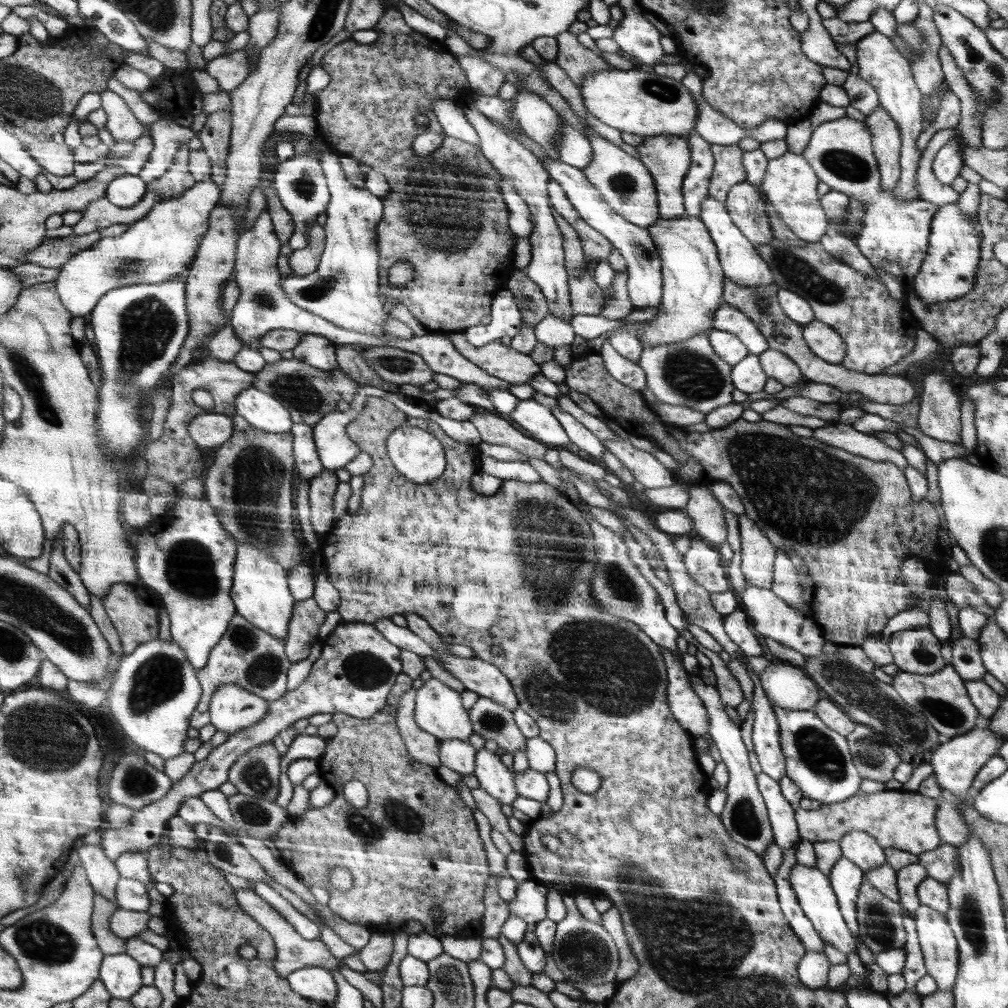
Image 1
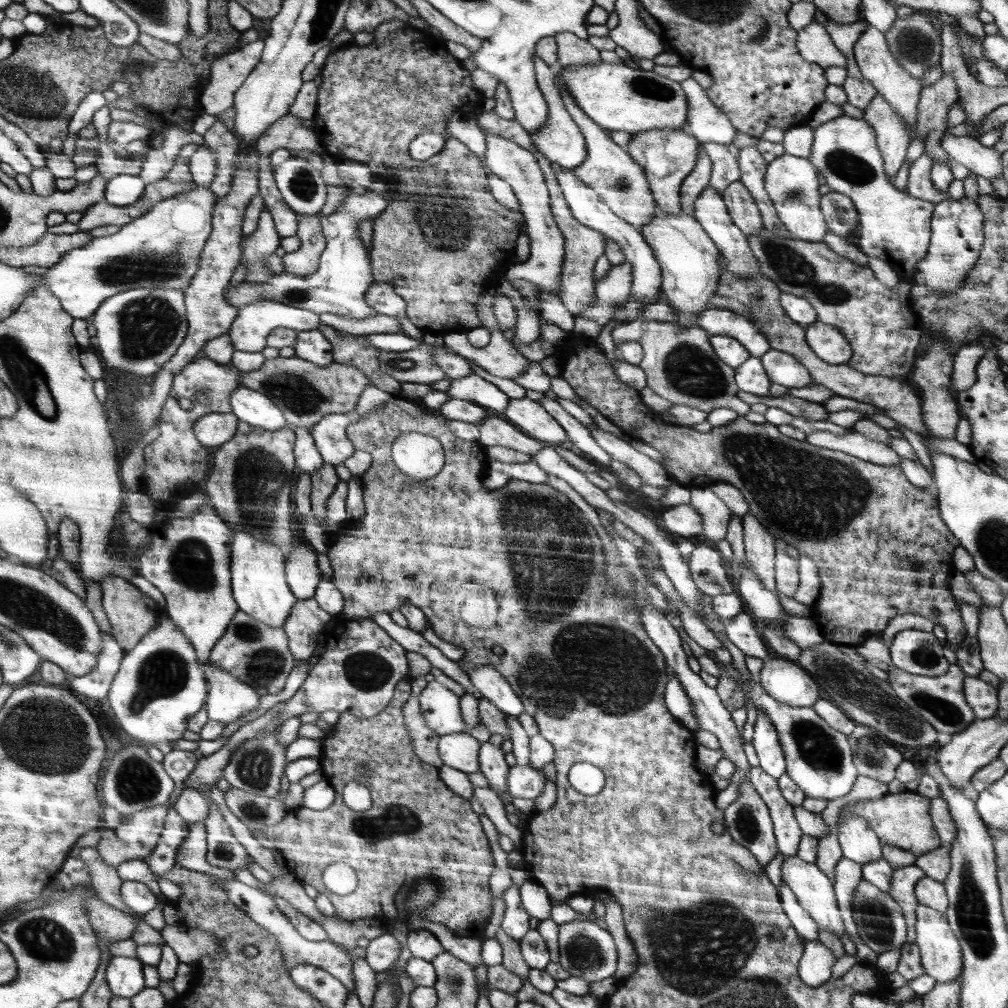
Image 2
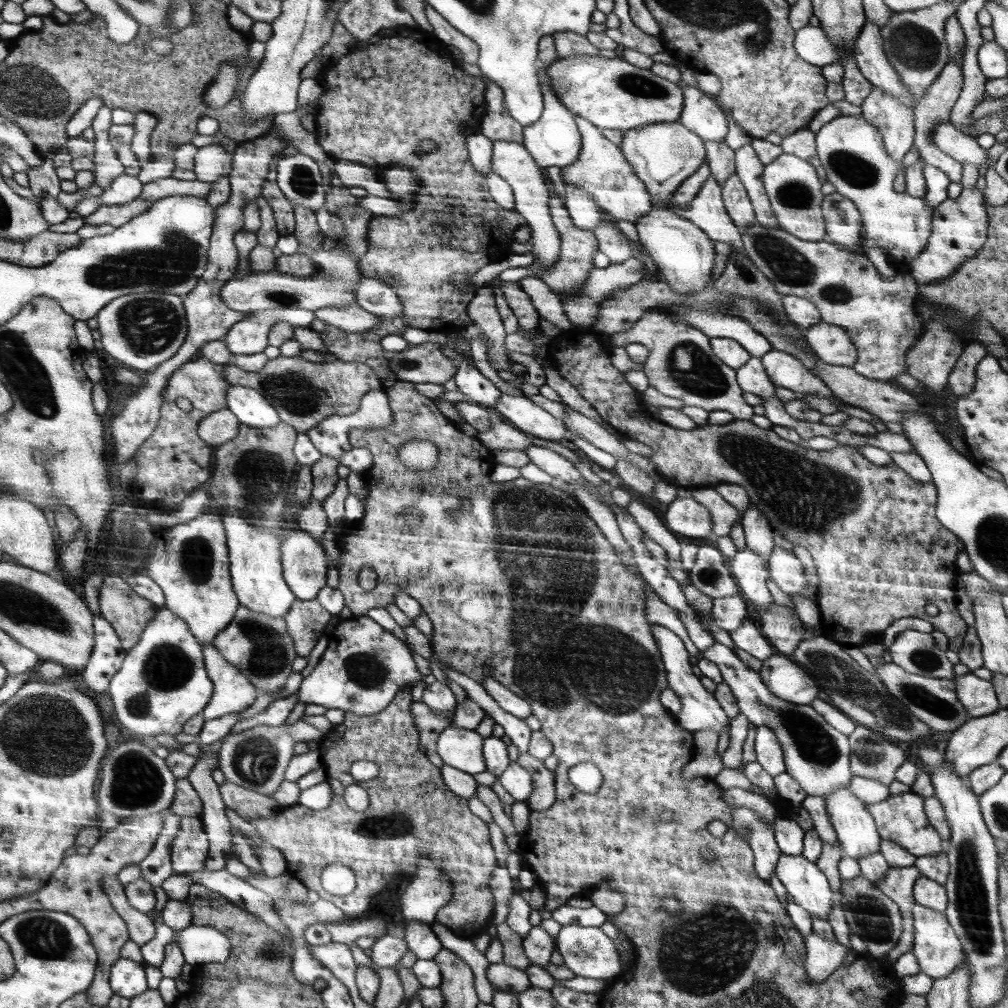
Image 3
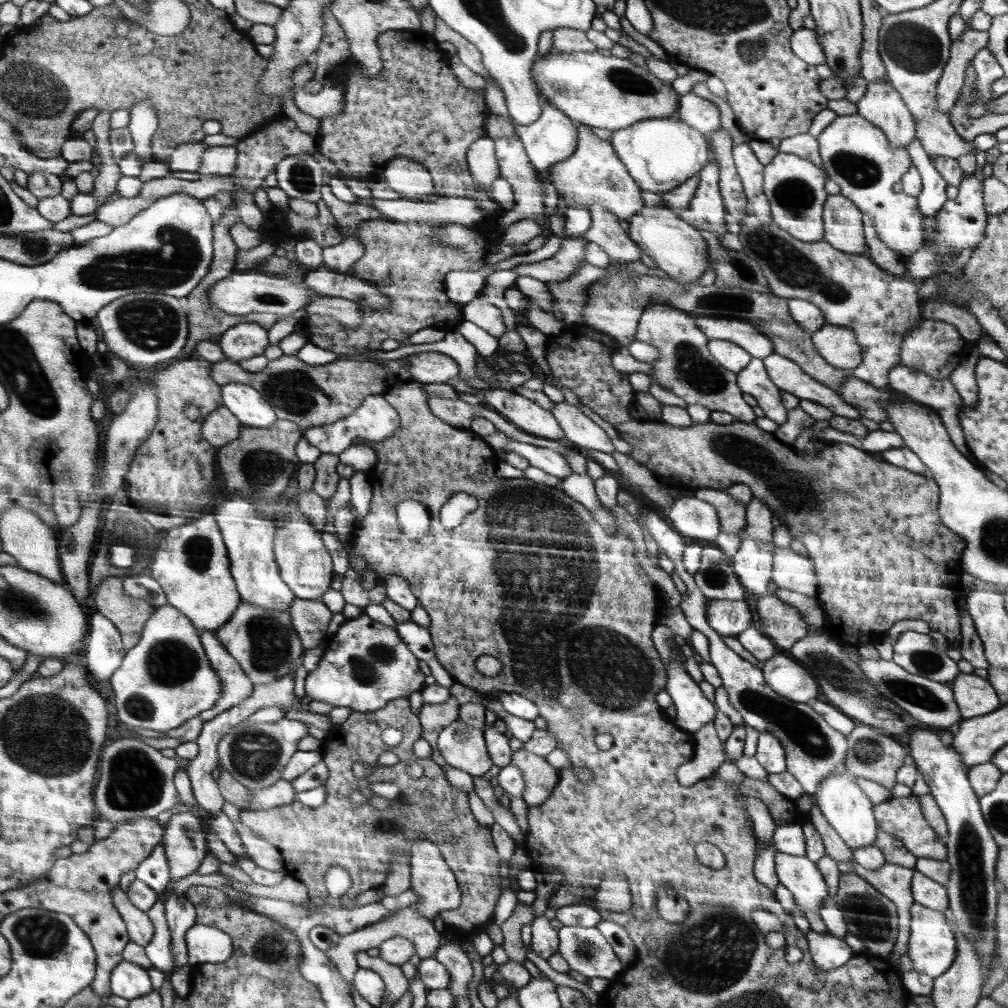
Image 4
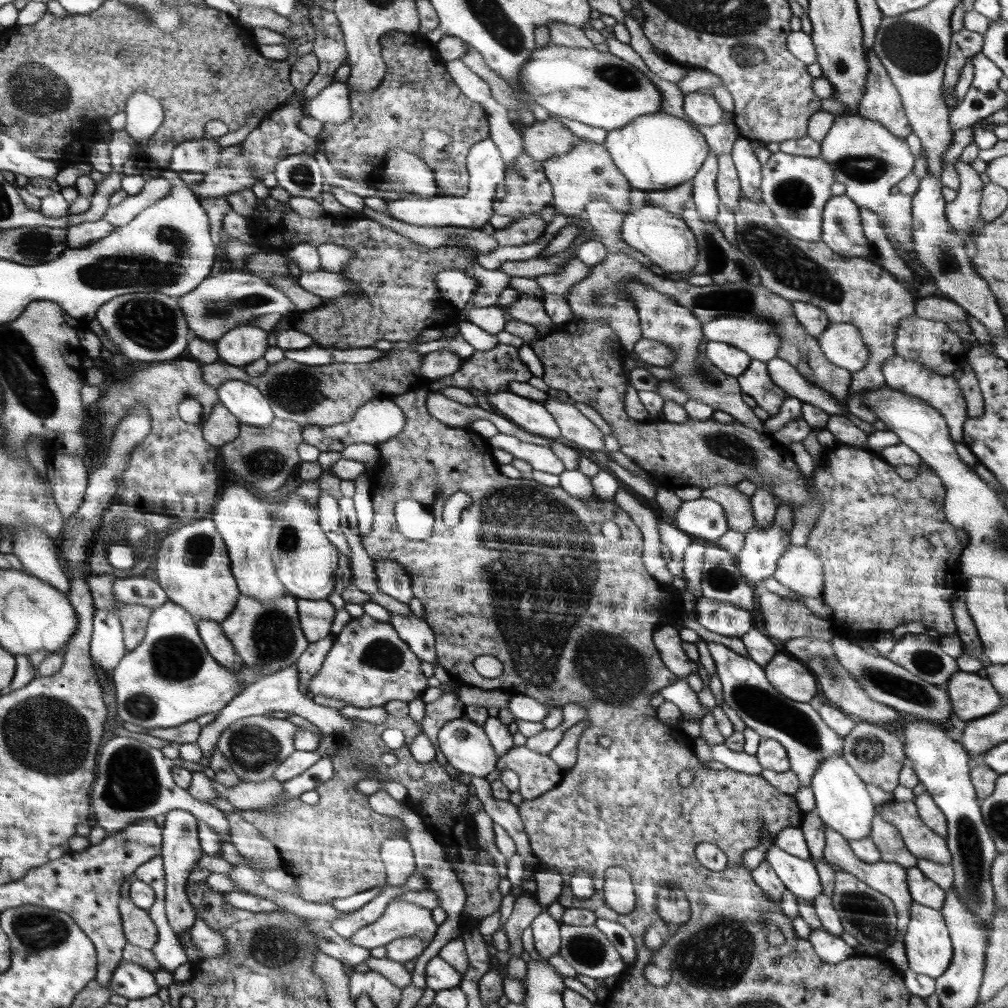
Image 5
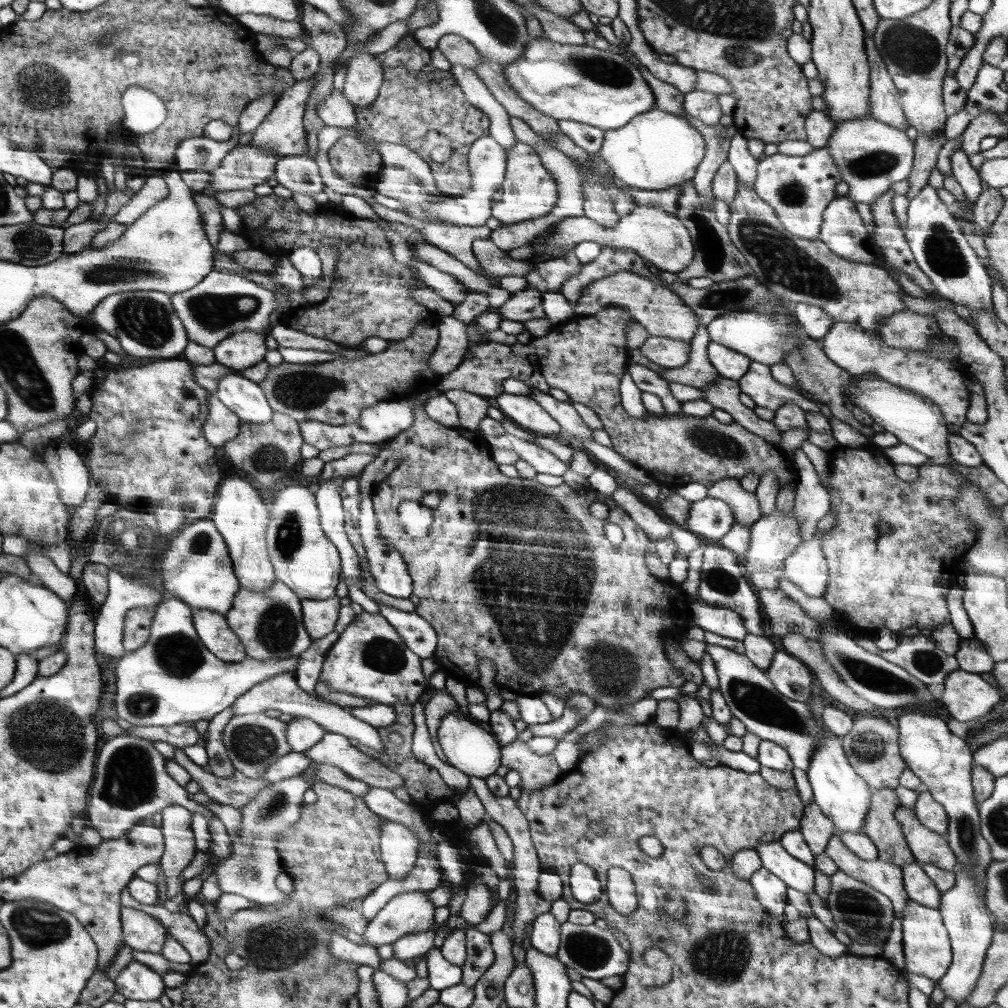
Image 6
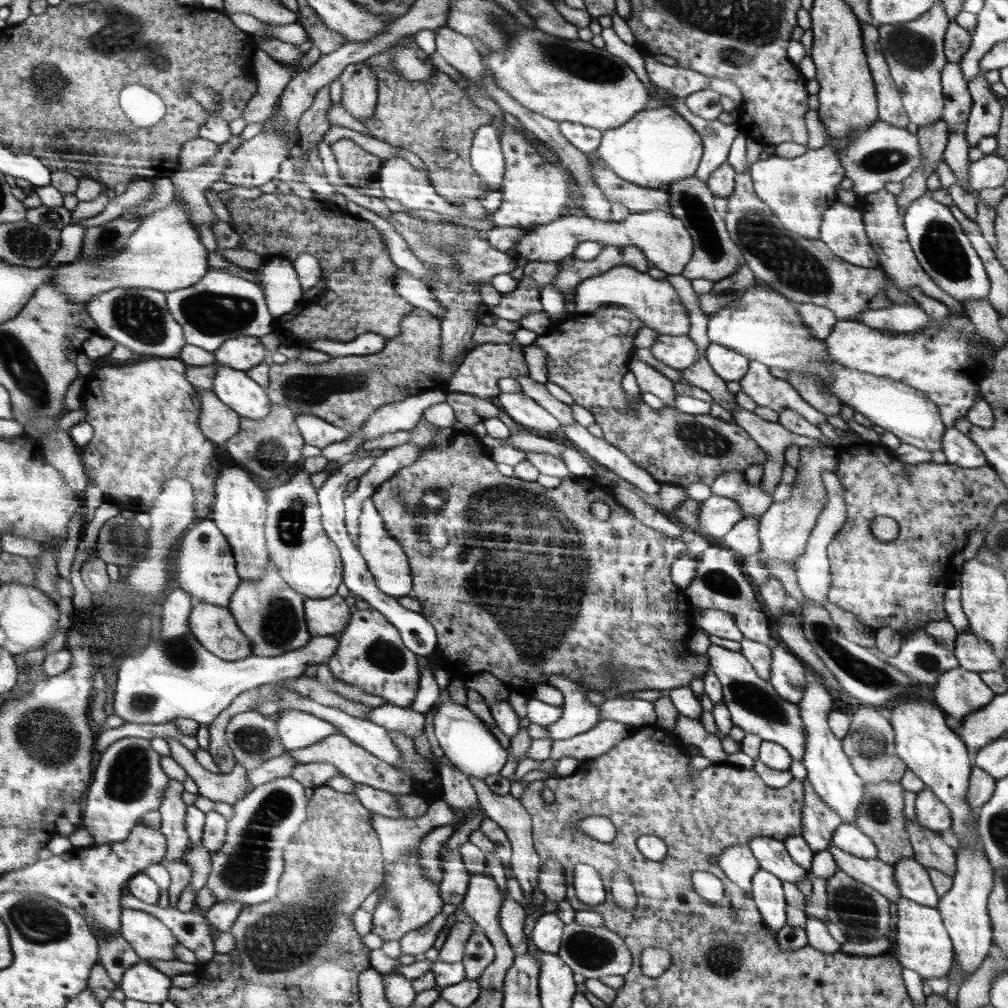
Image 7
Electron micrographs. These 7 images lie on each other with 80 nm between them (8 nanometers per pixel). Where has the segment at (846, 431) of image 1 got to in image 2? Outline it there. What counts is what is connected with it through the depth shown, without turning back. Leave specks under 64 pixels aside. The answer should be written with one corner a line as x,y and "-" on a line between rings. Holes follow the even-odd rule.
852,429
846,430
846,435
836,436
827,431
812,433
805,438
810,444
830,450
840,450
846,454
857,456
862,460
872,461
882,466
898,465
900,455
888,448
887,444
870,440

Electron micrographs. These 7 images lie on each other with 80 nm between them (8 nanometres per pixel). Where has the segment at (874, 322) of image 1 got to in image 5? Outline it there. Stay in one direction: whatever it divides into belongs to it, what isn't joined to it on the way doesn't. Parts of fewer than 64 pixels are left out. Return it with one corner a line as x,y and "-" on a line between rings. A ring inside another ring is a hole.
742,195
738,199
737,205
733,210
733,213
735,216
735,224
736,224
735,229
736,229
737,249
740,250
740,252
743,252
753,262
754,269
756,272
758,272
758,275
760,276
760,282
762,287
766,288
769,292
772,292
773,294
782,296
786,300
792,302
806,302
807,304
815,305
817,308
822,309
823,312
827,314
830,323
834,323
834,324
848,323
848,324
855,325
856,328
859,329
864,344
867,346
870,355
868,355
868,364
866,364
866,367
864,367
863,370
851,373
851,385
850,385
849,393
850,391
858,391
858,390
870,391
872,389
881,387
882,385
886,384
886,377
883,375
882,367
884,366
884,364
886,364
886,360
890,362
890,360
892,360
892,356
897,355
896,348
895,348
896,330
900,328
900,320
907,319
908,316
918,316
916,315
916,302
918,302
918,299
920,299
920,297
917,298
917,295
920,295
922,292
921,291
916,292
915,287
910,288
908,287
908,285
904,285
903,281
900,281
898,277
895,277
891,272
888,272
887,269
883,269
880,265
874,264
865,258
860,258
858,256
848,257
839,254
837,252
834,252
831,248
828,248
828,245
824,244
821,240
805,241
805,240
800,240
795,236
792,236
787,231
787,229
784,229
778,223
778,221
775,219
773,212
771,211
771,208
763,201
757,203
756,201
749,199
747,196

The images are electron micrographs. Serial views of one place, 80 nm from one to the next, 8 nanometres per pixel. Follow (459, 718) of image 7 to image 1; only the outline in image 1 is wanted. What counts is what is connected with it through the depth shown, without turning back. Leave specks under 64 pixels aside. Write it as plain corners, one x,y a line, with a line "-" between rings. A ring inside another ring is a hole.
444,739
439,745
441,765
463,776
474,773
476,753
469,740

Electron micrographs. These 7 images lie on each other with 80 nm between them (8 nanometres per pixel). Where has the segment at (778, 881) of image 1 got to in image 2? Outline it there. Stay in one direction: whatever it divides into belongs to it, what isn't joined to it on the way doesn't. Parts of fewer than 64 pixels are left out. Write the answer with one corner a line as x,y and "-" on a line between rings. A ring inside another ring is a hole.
781,882
778,888
780,904
786,916
790,919
792,928
806,941
816,941
818,938
818,923
800,906
792,890

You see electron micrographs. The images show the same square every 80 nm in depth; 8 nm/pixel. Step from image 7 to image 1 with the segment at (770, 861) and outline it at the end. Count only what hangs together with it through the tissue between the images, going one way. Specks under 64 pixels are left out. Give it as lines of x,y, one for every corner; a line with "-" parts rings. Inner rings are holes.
794,863
789,872
789,881
798,898
800,907
804,914
812,921
820,938
824,942
829,942
837,951
844,953
846,956
850,952
856,952
856,939
852,936
842,917
842,913
840,913
838,901
828,875
820,872
820,869
817,869
815,866
809,867
808,865

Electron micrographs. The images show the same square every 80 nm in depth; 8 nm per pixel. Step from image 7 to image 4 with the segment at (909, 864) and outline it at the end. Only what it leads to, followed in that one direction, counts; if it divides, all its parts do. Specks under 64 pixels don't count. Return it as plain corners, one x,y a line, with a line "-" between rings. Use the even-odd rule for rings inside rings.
915,869
915,876
911,884
911,893
914,894
915,903
934,911
946,911
949,898
945,885
932,880

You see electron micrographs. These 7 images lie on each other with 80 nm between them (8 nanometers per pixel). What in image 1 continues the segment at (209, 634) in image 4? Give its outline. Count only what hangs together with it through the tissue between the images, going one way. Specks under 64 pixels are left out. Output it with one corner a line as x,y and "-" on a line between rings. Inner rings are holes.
221,684
212,693
207,719
218,731
226,733
227,738
243,728
251,727
263,719
263,716
270,712
270,702
264,697
256,696
256,693
248,692
248,689
235,684

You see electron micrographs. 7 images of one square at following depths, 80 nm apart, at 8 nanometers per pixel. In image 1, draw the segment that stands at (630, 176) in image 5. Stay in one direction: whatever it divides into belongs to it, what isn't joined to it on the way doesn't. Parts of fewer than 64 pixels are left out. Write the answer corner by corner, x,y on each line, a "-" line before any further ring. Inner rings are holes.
656,135
644,137
644,140
636,147
638,156
655,179
655,187
658,189
659,213
662,219
680,218
686,215
686,205
683,199
683,182
688,175
692,163
691,146
689,136

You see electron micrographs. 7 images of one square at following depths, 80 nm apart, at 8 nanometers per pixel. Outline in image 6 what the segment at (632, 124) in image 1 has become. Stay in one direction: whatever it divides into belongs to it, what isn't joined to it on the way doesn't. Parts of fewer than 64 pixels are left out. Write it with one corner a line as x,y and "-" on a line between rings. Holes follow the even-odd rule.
546,36
531,38
518,58
510,61
503,70
498,69
516,94
532,104
536,110
556,120
575,120
605,131
622,128
636,115
652,110
655,104
654,93
636,65
620,54
588,45
562,44

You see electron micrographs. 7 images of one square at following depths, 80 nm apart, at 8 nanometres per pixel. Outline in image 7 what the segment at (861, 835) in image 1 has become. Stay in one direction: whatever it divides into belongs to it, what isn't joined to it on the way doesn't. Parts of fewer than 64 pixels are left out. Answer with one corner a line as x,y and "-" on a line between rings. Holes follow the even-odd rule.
822,680
807,682
802,699
798,702
802,710
803,726
806,728
806,754
803,764
807,771
808,782
818,798
840,815
842,824
856,826
855,816
858,815
860,804
864,800
864,781
855,772
850,758
843,751
842,741
831,731
828,724
832,704
834,704
832,695

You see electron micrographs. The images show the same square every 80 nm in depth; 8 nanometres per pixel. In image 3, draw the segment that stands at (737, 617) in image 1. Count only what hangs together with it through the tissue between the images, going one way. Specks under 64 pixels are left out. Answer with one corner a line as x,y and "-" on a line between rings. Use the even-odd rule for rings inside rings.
748,621
742,623
740,628
729,632
733,642
742,650
749,652
754,658
765,661
774,655
772,645
756,626

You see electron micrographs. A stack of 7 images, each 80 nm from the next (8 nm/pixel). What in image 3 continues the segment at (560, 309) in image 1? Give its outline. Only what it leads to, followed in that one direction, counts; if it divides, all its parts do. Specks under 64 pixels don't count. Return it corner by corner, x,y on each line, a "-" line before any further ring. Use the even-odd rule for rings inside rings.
506,140
493,141
493,153
489,172
498,174
512,187
513,195
515,196
515,207
513,210
524,216
525,222
531,226
531,240
534,244
531,252
534,253
535,258
528,266
507,268
487,285
492,288
496,308
498,308
503,328
508,335
519,331
518,320
512,310
510,310
508,302
506,302
502,290
500,290
501,284
504,282
518,283
528,277
540,278
542,280
542,273
558,262
559,252
562,250
562,237
551,217
550,195
546,188
542,171
522,143

